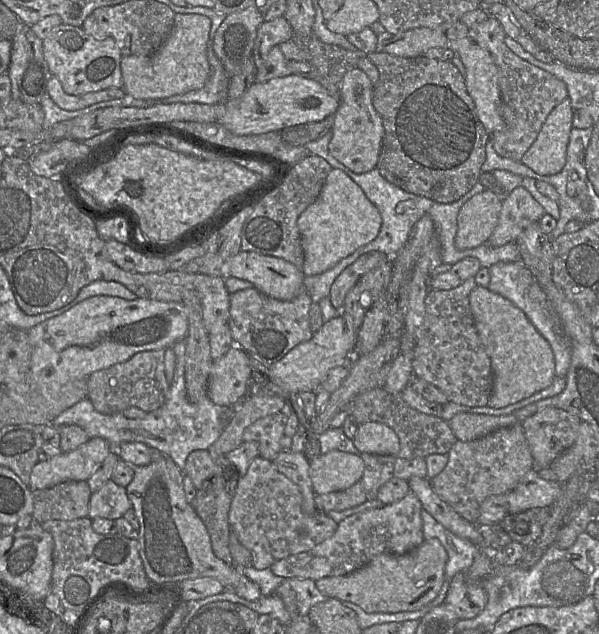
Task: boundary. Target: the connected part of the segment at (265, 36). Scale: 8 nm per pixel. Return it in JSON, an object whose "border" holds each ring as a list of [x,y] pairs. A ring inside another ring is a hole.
{"border":[[[285,16],[271,21],[263,21],[257,30],[257,36],[252,51],[252,59],[258,69],[265,61],[270,49],[282,42],[288,41],[293,35],[293,29]]]}

